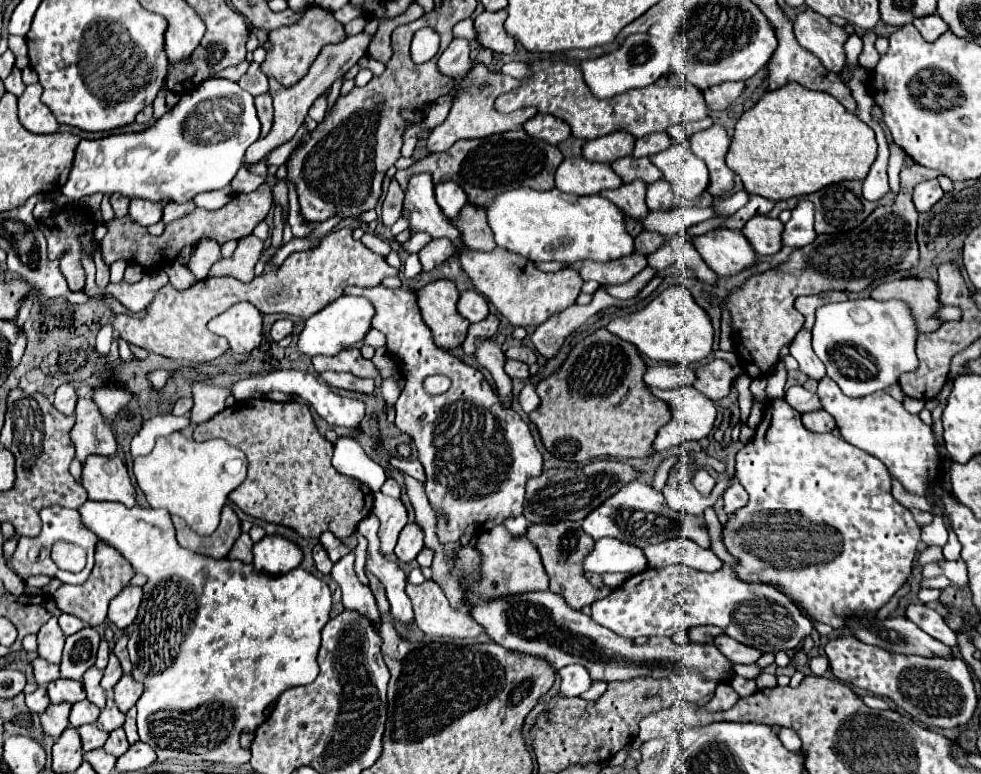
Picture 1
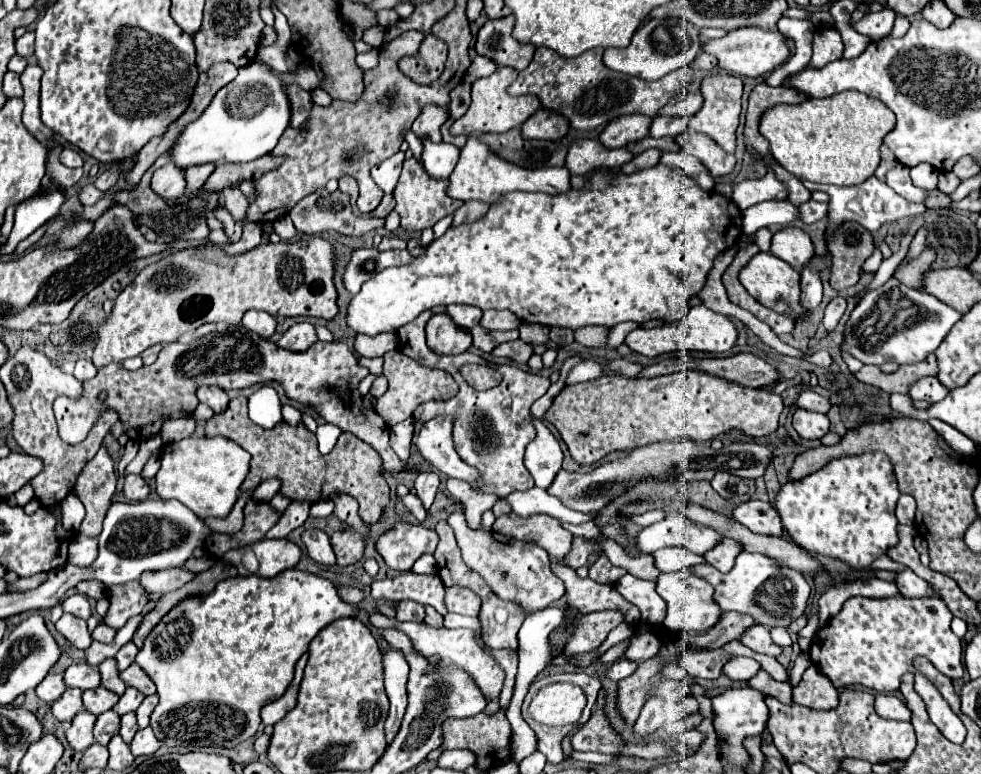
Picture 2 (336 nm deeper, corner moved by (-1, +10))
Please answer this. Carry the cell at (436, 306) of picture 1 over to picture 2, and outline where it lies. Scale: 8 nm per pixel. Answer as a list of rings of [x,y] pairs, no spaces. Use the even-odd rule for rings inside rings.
[[[435,314],[427,322],[427,346],[437,354],[459,354],[469,350],[471,334],[461,330],[447,314]]]

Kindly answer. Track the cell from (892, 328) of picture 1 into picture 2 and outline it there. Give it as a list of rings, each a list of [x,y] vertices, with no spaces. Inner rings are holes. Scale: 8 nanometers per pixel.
[[[895,278],[885,282],[881,288],[865,294],[861,302],[855,306],[851,312],[847,324],[845,324],[845,344],[843,348],[851,352],[857,360],[863,364],[875,364],[881,366],[885,362],[897,362],[897,364],[913,364],[913,362],[923,362],[929,354],[937,350],[941,340],[949,334],[949,330],[955,326],[957,320],[961,320],[961,312],[953,310],[951,306],[943,304],[931,294],[907,288],[899,284]],[[881,308],[881,310],[879,310]],[[897,310],[901,314],[897,314]],[[887,312],[895,312],[887,322],[889,328],[881,328],[881,322]],[[873,314],[873,316],[871,316]],[[879,316],[879,320],[877,320]],[[871,318],[871,320],[867,320]]]

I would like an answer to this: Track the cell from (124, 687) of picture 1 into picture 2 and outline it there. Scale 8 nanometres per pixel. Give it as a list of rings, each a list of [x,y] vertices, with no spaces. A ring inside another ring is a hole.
[[[131,664],[127,670],[123,670],[121,672],[121,678],[123,678],[123,682],[127,684],[127,686],[133,686],[133,688],[137,688],[139,692],[143,692],[145,696],[149,696],[149,694],[155,694],[157,692],[157,688],[155,688],[155,684],[153,684],[153,680],[141,670],[141,666],[139,664]]]

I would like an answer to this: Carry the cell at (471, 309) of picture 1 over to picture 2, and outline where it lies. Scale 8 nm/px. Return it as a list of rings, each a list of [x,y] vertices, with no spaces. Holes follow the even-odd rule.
[[[449,304],[447,306],[447,314],[451,316],[451,320],[465,330],[471,330],[475,324],[479,324],[481,320],[481,310],[473,308],[473,306],[465,306],[465,304]]]

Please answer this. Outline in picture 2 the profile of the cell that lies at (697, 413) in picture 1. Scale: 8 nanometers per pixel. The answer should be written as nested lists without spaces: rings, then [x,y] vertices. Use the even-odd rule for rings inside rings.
[[[583,360],[579,364],[575,364],[567,378],[565,378],[565,384],[577,384],[577,382],[585,382],[585,380],[595,380],[599,378],[603,372],[601,372],[601,366],[593,360]]]

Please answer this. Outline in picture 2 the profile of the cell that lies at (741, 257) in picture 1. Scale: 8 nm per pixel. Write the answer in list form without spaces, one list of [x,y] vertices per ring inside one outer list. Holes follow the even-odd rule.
[[[759,252],[739,274],[741,284],[747,288],[747,292],[763,306],[775,310],[777,314],[789,316],[793,318],[793,322],[801,322],[805,316],[809,316],[809,312],[801,306],[799,302],[799,294],[801,294],[801,286],[799,286],[799,272],[793,270],[787,262],[775,258],[769,252]]]

